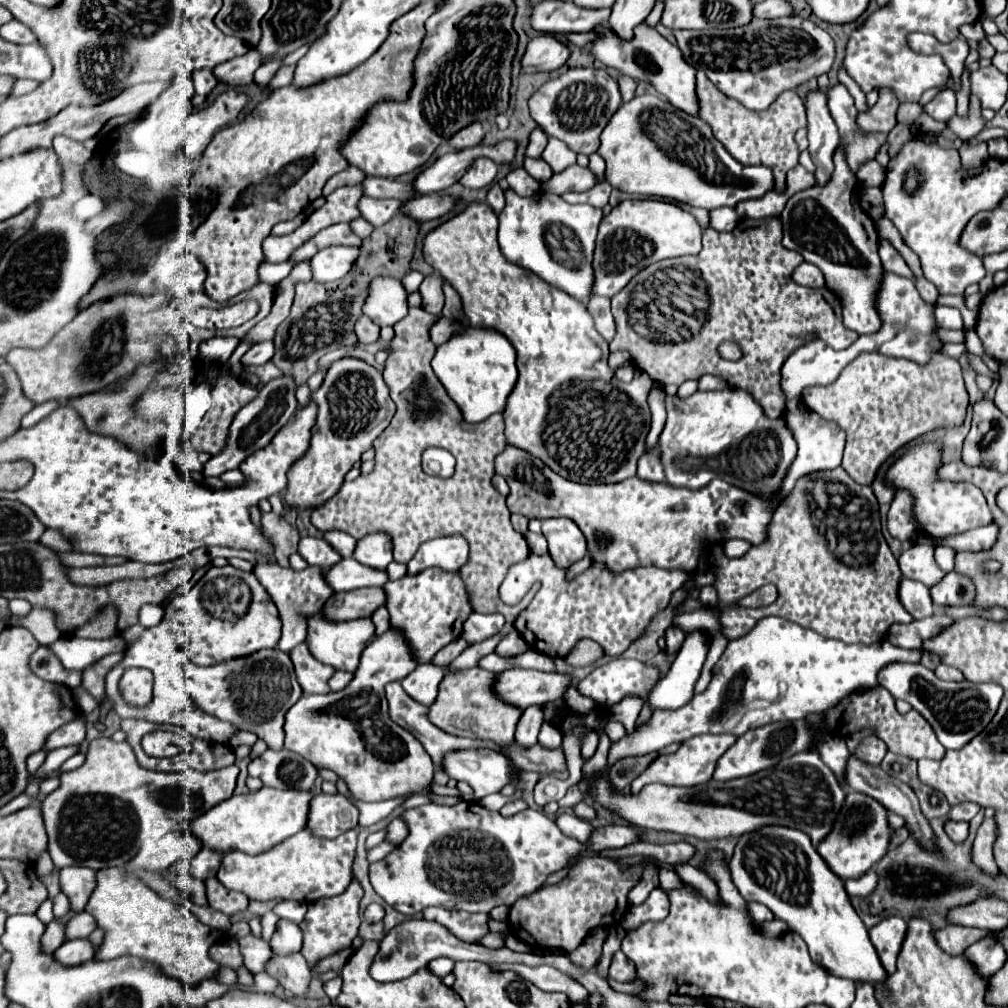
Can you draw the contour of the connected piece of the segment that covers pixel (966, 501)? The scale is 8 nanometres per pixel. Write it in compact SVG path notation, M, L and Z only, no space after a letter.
M922 443L908 449L884 475L886 485L894 489L910 491L914 505L912 515L916 521L916 531L928 537L944 539L950 535L960 535L968 529L976 529L992 523L992 513L982 491L972 483L954 483L938 477L938 467L942 463L940 443Z

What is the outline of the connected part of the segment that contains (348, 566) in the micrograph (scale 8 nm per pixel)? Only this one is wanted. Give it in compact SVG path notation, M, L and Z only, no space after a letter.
M352 557L342 559L340 565L334 565L326 573L328 585L332 585L334 591L350 591L350 589L360 589L360 587L372 587L378 585L382 587L388 581L388 573L372 567L364 567Z

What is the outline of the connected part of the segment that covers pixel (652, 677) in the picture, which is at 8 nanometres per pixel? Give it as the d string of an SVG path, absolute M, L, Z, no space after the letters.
M622 657L622 659L612 659L612 661L608 661L602 667L596 667L586 679L576 683L576 689L578 689L580 695L594 699L594 703L596 703L600 713L608 713L608 709L612 705L620 703L628 695L634 695L634 697L640 697L642 701L646 701L650 689L658 681L658 677L660 677L660 669L658 667L646 665L646 663L638 661L638 659L624 659Z

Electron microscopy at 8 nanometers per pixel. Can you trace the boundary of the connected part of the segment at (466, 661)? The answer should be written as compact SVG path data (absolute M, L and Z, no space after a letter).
M505 623L502 631L480 643L473 644L464 650L451 664L450 667L459 670L466 670L478 665L479 660L491 652L495 651L496 646L504 635L514 629L513 624Z

